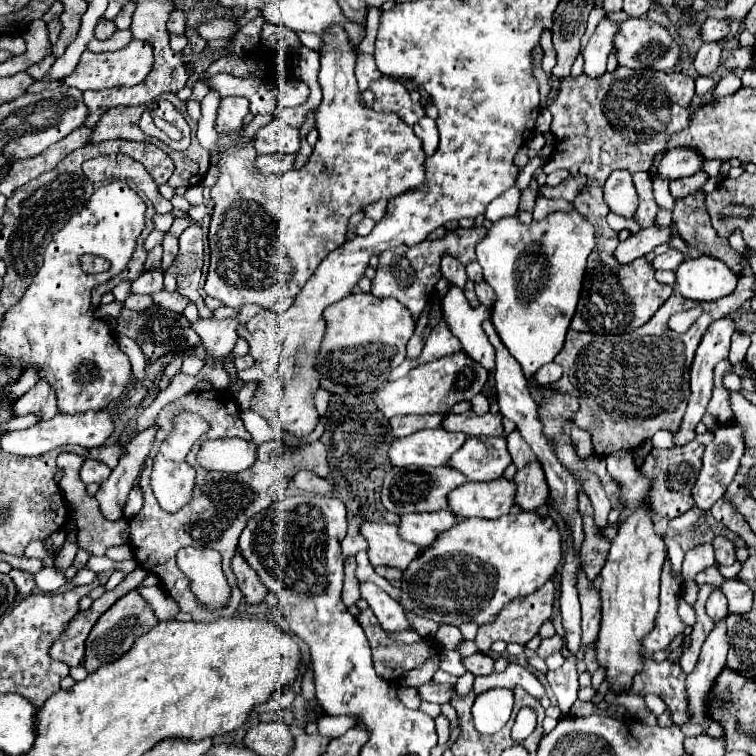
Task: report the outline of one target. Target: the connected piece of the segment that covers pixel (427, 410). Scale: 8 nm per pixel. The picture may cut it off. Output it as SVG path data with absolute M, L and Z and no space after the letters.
M456 352L456 354L444 356L440 360L420 364L420 366L412 368L404 378L388 382L384 388L378 390L378 394L374 396L372 402L386 418L392 418L396 414L400 414L400 416L448 414L456 402L472 400L476 394L480 394L482 382L486 382L486 370L482 370L482 366L474 366L474 362L470 362L470 358L466 358L466 354Z

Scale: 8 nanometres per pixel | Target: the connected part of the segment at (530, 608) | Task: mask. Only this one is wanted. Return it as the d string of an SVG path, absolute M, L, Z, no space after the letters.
M548 580L540 590L536 590L534 594L526 596L526 598L516 598L514 602L506 604L502 614L496 618L496 622L480 626L478 634L476 634L476 646L480 652L488 652L492 642L496 640L504 640L504 642L516 642L516 644L526 644L528 640L532 640L540 626L552 616L552 596L554 596L554 584L552 580Z

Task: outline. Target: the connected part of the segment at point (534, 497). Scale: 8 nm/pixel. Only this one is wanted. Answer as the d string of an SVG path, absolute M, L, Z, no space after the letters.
M532 460L522 470L518 470L514 476L514 484L516 484L516 502L524 510L534 510L542 506L550 492L544 478L544 470L538 460Z

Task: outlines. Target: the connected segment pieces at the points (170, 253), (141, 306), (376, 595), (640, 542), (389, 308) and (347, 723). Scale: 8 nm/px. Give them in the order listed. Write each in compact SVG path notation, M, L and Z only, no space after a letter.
M166 234L164 236L164 242L162 242L162 248L164 248L164 256L162 256L162 268L166 270L170 264L172 264L172 260L176 258L176 254L178 254L178 236L174 236L174 234Z
M130 294L128 296L128 300L124 302L126 304L126 308L128 310L140 310L140 312L144 312L144 310L148 310L150 306L152 306L152 298L150 296L138 296L138 294Z
M362 582L360 584L360 596L368 602L372 612L378 618L378 624L386 632L402 632L402 630L412 630L408 624L406 616L402 614L402 608L398 606L396 600L392 600L384 590L380 590L372 582Z
M616 452L606 456L608 474L620 482L620 498L626 502L630 514L618 526L618 534L612 540L608 560L600 572L600 632L596 640L596 660L606 668L606 682L614 694L624 694L630 690L632 680L644 666L642 640L654 628L658 614L658 594L660 594L660 572L666 560L666 544L662 536L654 532L654 522L650 510L642 502L650 480L634 466L630 452Z
M354 292L346 298L338 300L336 304L328 306L324 310L326 320L326 334L322 340L322 346L316 354L316 372L320 376L320 388L334 392L336 396L350 394L350 396L364 396L376 392L384 382L388 382L390 370L400 366L406 358L406 342L414 334L414 320L410 312L394 298L376 298L372 294Z
M324 716L320 722L318 722L318 730L322 736L328 736L328 738L340 738L344 736L352 726L354 726L354 720L358 720L356 716Z

